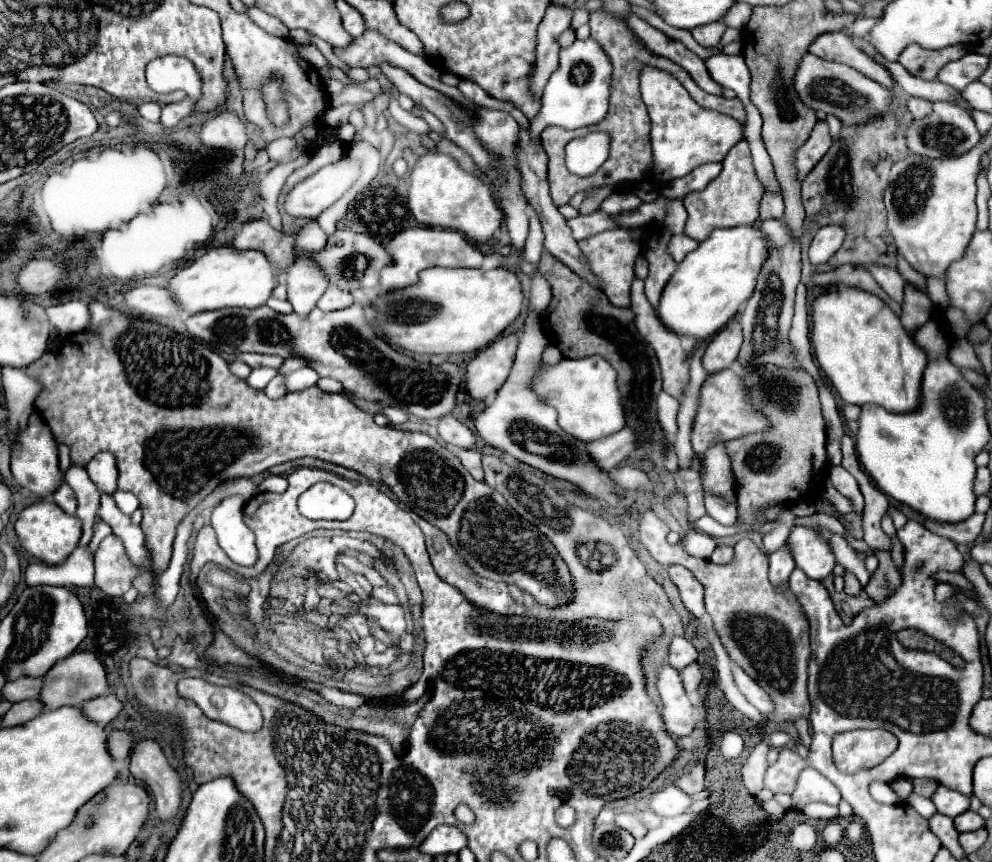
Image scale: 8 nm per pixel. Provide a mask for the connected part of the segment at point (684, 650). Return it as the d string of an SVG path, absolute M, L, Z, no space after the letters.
M674 637L670 643L670 659L668 661L670 661L670 667L674 667L676 671L682 671L684 667L698 661L698 651L684 637Z

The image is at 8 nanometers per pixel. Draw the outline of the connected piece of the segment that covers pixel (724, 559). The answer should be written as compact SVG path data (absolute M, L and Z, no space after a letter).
M718 545L710 557L710 561L716 565L728 565L732 559L734 559L734 547L728 545Z

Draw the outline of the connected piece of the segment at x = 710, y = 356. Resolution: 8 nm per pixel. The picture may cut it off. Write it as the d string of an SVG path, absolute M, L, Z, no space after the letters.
M738 321L726 323L708 343L704 355L702 355L702 367L706 373L718 373L722 369L728 369L742 347L742 327Z

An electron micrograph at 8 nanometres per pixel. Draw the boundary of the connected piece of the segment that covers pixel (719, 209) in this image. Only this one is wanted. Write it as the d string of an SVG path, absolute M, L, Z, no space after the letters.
M746 139L738 141L730 149L722 165L724 165L722 173L712 183L708 183L704 191L696 191L686 197L688 221L684 233L696 241L708 239L714 229L732 229L732 227L754 223L758 219L758 201L762 197L762 185L752 165L748 141Z

